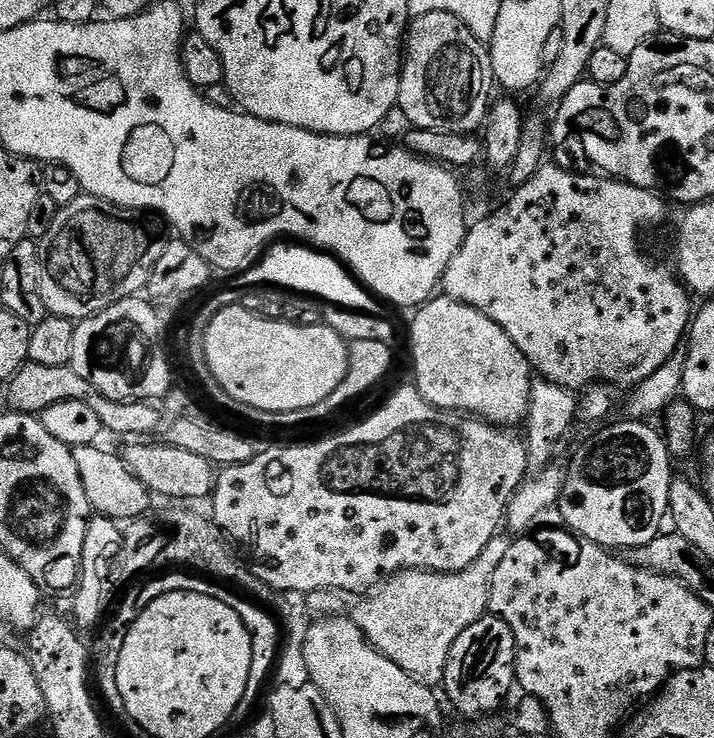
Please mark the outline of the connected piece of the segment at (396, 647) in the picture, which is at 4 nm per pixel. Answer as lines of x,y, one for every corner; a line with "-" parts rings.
496,535
472,566
461,572
409,570
389,576
367,598
357,599
360,601
346,612
347,619
356,623
372,645
394,662
394,666
402,666
410,678
429,686
443,685
444,667
454,642
458,642
458,634
488,612
490,582
509,543
507,535

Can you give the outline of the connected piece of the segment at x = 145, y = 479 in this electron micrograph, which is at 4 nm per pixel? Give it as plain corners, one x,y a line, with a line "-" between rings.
152,442
129,443
132,445
122,452
122,459
130,474
147,486
149,493
165,496
168,500
207,501
211,497
217,477
212,463
206,458
198,458
198,454
190,454
190,450
178,450
167,442
148,443

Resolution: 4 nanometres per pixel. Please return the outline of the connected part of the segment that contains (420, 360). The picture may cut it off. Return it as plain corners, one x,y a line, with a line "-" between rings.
433,298
429,300
427,304
423,305
423,307
415,313
415,315
416,314
416,321
412,324
412,364
416,367
414,386
424,395
426,402
430,402
436,408
445,408
447,412
458,412
461,414
479,416
480,419
488,421
488,423
493,426
516,426
512,424
517,424
517,426
523,425
528,415
528,403
530,402
530,394
532,393
534,369
522,354
522,350
518,350
518,346
514,346
514,342
510,342
510,338
504,333
502,326
490,322
490,318
486,318
486,314
482,314
478,310
474,310
462,302
449,300
447,298

